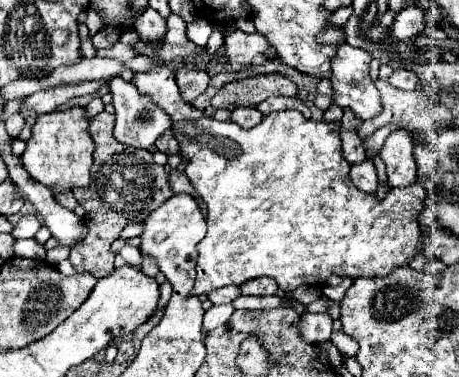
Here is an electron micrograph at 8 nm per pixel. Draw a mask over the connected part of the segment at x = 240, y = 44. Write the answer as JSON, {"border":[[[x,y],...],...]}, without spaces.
{"border":[[[233,31],[231,35],[225,37],[225,53],[233,69],[251,63],[257,55],[263,55],[269,47],[271,43],[263,33],[247,35],[243,31]]]}

